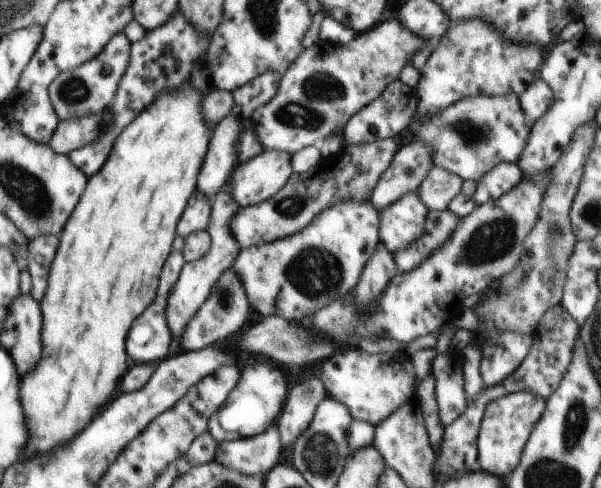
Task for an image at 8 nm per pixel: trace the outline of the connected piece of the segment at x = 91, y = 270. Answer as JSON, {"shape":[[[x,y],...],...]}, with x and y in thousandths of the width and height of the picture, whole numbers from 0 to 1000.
{"shape":[[[311,180],[304,189],[288,189],[288,193],[268,193],[258,213],[251,221],[245,221],[235,238],[228,238],[228,246],[221,246],[195,283],[181,328],[175,332],[175,340],[168,344],[168,352],[161,361],[148,365],[143,375],[141,391],[125,426],[125,434],[115,443],[115,451],[101,475],[100,500],[95,512],[95,525],[88,533],[80,566],[82,586],[75,598],[75,611],[68,615],[68,639],[72,639],[72,738],[65,738],[62,754],[55,762],[48,762],[45,770],[38,770],[38,844],[42,844],[42,861],[45,861],[45,877],[52,885],[38,934],[45,943],[52,943],[52,934],[65,934],[65,926],[82,926],[85,918],[108,910],[111,902],[118,902],[128,885],[135,885],[138,877],[145,877],[145,869],[151,869],[155,852],[178,828],[178,820],[185,820],[195,803],[195,783],[201,779],[201,770],[211,762],[215,754],[215,730],[208,725],[208,684],[215,680],[221,656],[258,615],[258,598],[265,586],[265,561],[268,549],[285,516],[285,496],[291,488],[291,463],[311,422],[314,402],[324,389],[324,373],[328,373],[328,357],[344,307],[344,291],[348,291],[348,266],[338,254],[334,242],[334,193],[321,180]]]}

